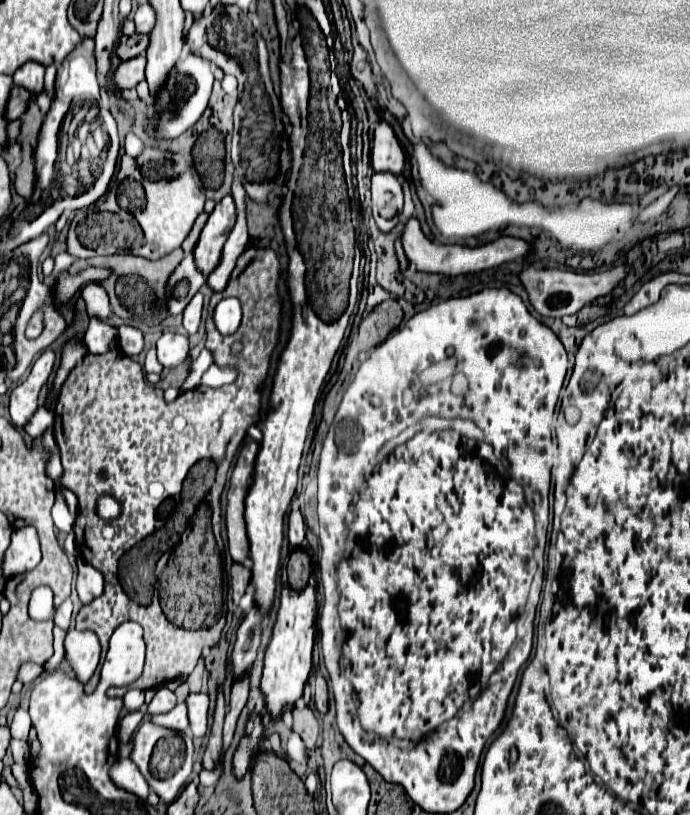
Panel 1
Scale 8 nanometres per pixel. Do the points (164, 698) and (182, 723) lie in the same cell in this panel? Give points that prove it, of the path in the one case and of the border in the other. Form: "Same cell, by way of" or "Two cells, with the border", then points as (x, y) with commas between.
Two cells, with the border (153, 716), (168, 713), (171, 709), (173, 709), (173, 707), (175, 707), (176, 702), (178, 700)

